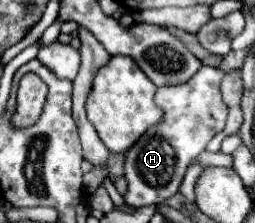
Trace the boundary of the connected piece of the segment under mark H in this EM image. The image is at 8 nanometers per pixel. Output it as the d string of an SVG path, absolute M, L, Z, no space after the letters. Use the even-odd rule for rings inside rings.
M202 67L188 83L166 85L156 93L156 103L164 109L164 123L150 127L146 135L126 153L128 191L124 201L132 207L160 205L160 189L178 189L188 163L204 151L208 141L226 125L226 105L220 93L224 73L214 67Z

